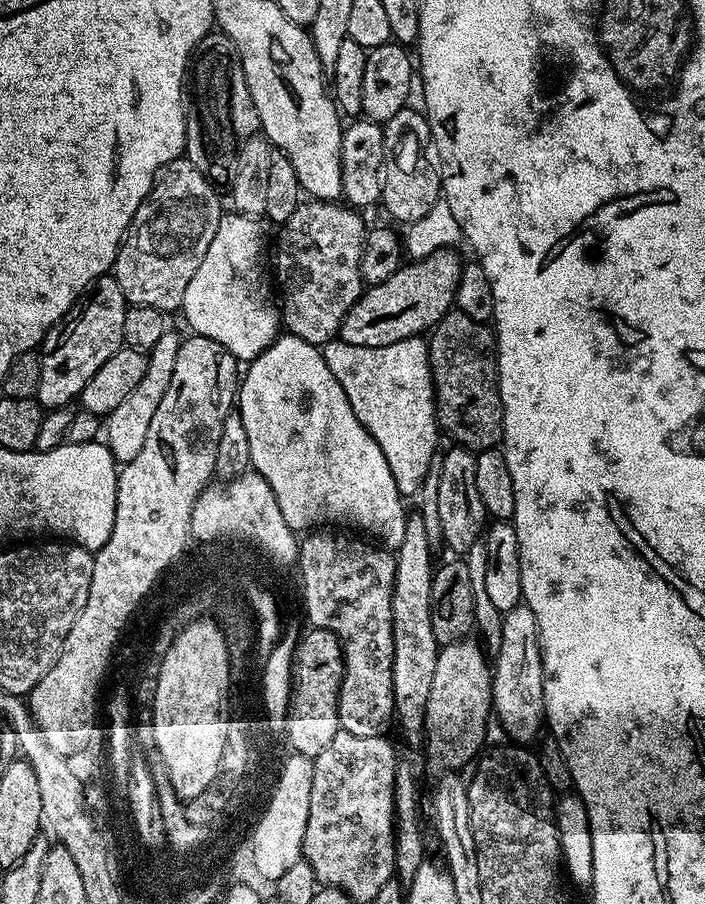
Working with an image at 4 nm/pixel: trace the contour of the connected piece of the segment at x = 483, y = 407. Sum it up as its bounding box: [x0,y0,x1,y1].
[428,310,504,453]

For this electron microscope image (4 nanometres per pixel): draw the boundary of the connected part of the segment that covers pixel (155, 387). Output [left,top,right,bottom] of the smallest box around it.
[106,330,181,466]

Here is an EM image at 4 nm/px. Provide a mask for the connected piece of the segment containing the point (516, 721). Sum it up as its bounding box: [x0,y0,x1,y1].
[492,603,545,746]

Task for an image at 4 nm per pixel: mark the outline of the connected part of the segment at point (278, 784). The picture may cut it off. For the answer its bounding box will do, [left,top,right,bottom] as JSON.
[252,755,312,881]

